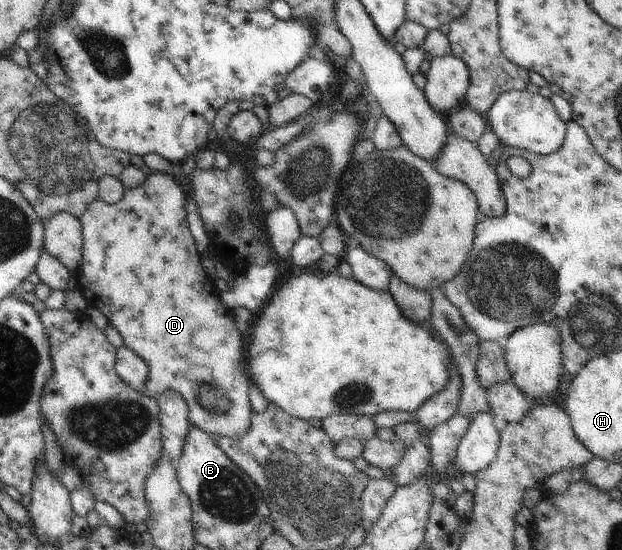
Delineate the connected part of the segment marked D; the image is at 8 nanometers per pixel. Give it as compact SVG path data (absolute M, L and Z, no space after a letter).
M148 170L146 180L136 188L125 191L124 197L116 204L105 203L101 198L93 200L85 213L80 217L82 223L84 250L82 264L77 271L78 287L88 303L97 308L107 318L111 327L115 327L123 338L124 345L133 350L149 366L147 394L150 397L158 396L167 390L175 390L181 394L189 406L188 420L192 427L197 426L208 434L218 436L238 437L244 436L252 423L252 407L248 396L250 383L246 373L247 361L243 355L243 339L241 332L235 326L233 310L225 308L219 302L220 290L214 280L201 266L201 254L196 250L196 243L186 222L186 195L173 175L167 172L153 172Z

